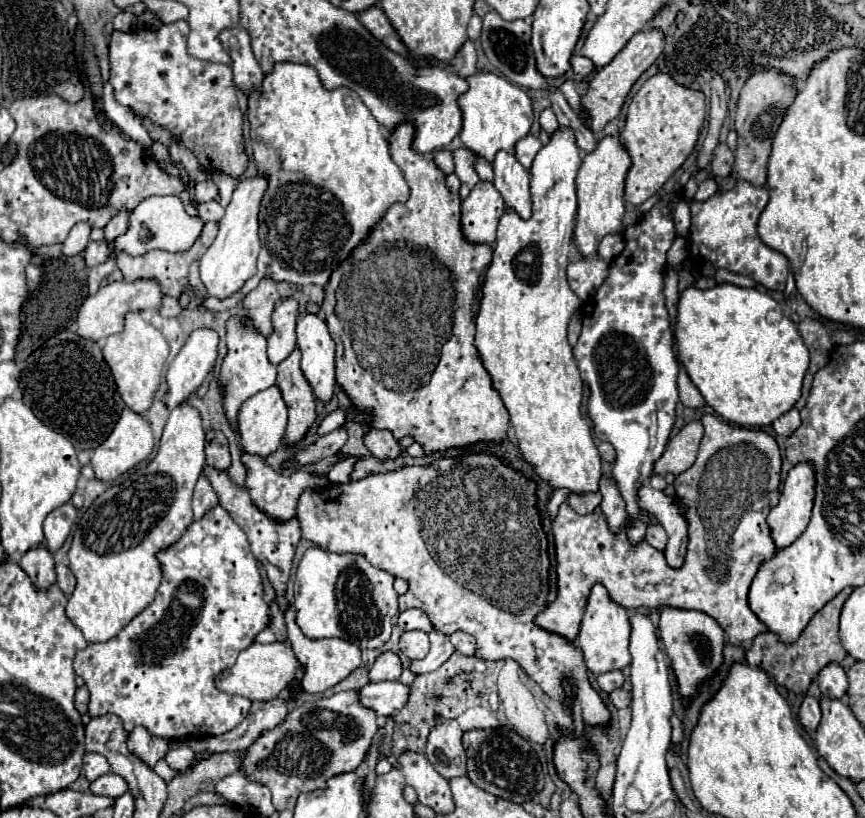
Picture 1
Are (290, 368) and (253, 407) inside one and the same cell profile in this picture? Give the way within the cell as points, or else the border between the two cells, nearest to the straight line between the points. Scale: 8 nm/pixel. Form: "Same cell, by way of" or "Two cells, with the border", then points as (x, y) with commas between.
Two cells, with the border (276, 385), (278, 386), (278, 388), (280, 388), (282, 398), (286, 403), (288, 411), (288, 423), (283, 443)

